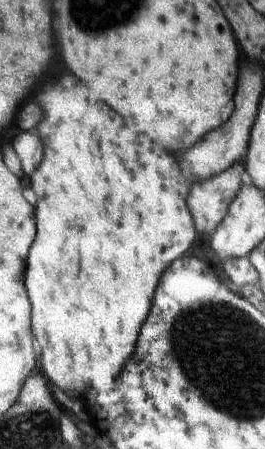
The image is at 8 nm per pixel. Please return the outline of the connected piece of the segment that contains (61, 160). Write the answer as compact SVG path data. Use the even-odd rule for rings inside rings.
M63 74L61 78L57 78L53 84L47 84L39 94L37 94L37 102L39 102L39 106L41 106L41 110L43 110L43 118L41 118L41 122L39 122L39 126L37 126L37 130L39 130L39 138L41 140L47 140L47 142L43 142L43 150L45 150L45 158L43 158L43 162L41 162L41 166L37 168L37 172L31 176L31 188L33 188L33 192L37 194L37 204L35 204L35 220L37 220L37 238L35 238L35 242L33 242L33 246L31 246L31 252L29 252L29 256L27 256L27 274L25 274L25 288L27 288L27 294L29 294L29 302L31 302L31 320L33 320L33 336L39 340L39 344L41 344L41 366L43 366L43 370L45 370L45 374L47 374L47 378L53 382L53 384L57 384L59 388L63 388L65 392L83 392L85 388L95 388L97 392L107 394L107 392L111 392L111 388L113 388L113 380L119 376L119 372L121 372L121 368L123 368L123 362L133 354L133 348L135 348L135 340L137 340L137 332L139 332L139 328L141 328L141 324L145 322L145 316L147 316L147 312L149 312L149 308L151 308L151 298L153 298L153 292L155 292L155 288L157 288L157 284L159 284L159 278L161 278L161 274L169 268L169 265L179 257L183 257L185 252L189 250L191 244L195 240L196 230L194 228L194 222L189 212L189 207L187 204L187 199L189 196L191 181L185 177L185 174L179 168L179 164L175 162L175 158L171 156L171 154L167 154L165 152L165 148L161 146L163 142L163 138L157 138L157 142L153 142L153 140L149 140L145 134L141 134L141 132L137 132L135 130L135 126L133 126L133 118L129 118L129 114L131 112L127 112L127 116L123 114L123 116L119 116L115 110L111 110L103 100L101 100L101 94L97 94L97 92L91 92L91 88L87 88L81 80L77 80L73 74Z

